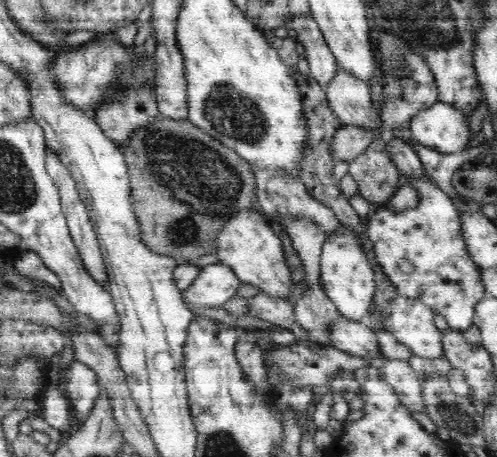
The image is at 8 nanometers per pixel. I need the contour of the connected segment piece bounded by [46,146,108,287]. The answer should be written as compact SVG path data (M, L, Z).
M48 146L46 147L46 169L48 175L58 187L59 195L61 196L61 209L63 215L66 217L71 237L78 249L78 254L82 259L84 269L88 271L88 274L90 274L94 281L100 283L100 285L108 287L107 270L103 261L101 248L99 247L96 238L94 225L92 224L92 220L90 220L90 215L86 210L85 204L82 202L82 199L79 197L76 183L74 182L72 175L70 175L70 170L64 166L57 154L55 154L55 152Z

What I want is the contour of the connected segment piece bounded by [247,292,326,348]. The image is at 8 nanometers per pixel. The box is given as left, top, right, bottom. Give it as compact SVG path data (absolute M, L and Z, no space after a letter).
M266 293L256 294L253 298L248 299L248 316L256 316L262 320L267 320L273 325L278 325L282 329L292 332L296 338L303 338L309 340L316 346L325 348L322 343L318 344L318 341L310 339L308 333L302 329L302 326L296 322L294 314L294 303L275 298Z

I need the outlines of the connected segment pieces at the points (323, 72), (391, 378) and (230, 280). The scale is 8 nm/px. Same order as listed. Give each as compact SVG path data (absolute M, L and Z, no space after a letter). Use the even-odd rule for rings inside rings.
M310 14L292 16L290 25L298 34L298 42L306 51L309 73L319 86L325 89L337 73L338 64L319 30L318 23Z
M386 359L378 366L381 377L389 383L407 410L426 412L422 396L421 379L409 361Z
M209 264L200 268L190 288L184 290L184 300L195 307L220 307L237 295L243 282L230 266Z

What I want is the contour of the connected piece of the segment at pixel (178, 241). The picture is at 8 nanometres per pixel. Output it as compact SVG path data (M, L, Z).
M158 115L152 122L146 123L144 126L139 126L131 135L127 143L118 143L117 148L124 155L125 165L128 166L129 188L131 189L131 197L133 200L133 213L137 218L142 242L156 254L164 257L175 258L180 264L187 262L189 259L197 259L206 254L212 254L212 234L217 234L217 231L224 226L227 219L232 218L237 211L244 209L259 210L256 198L256 183L253 177L252 165L247 163L244 158L241 158L236 152L228 148L224 143L212 138L206 134L201 128L193 125L189 120L174 120L172 118Z

